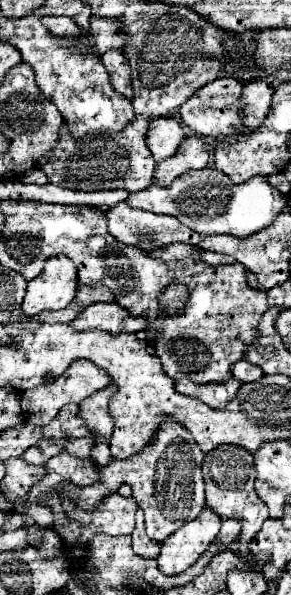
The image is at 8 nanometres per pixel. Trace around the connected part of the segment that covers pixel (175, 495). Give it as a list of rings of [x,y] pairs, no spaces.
[[[163,422],[155,440],[143,448],[137,456],[129,460],[111,460],[107,466],[99,466],[101,480],[89,488],[77,488],[73,484],[65,486],[65,496],[77,502],[81,508],[93,508],[99,504],[105,494],[113,494],[117,490],[117,482],[127,482],[133,486],[133,498],[139,508],[145,512],[145,528],[147,536],[155,542],[163,542],[169,538],[181,524],[197,518],[205,508],[205,484],[201,476],[203,452],[195,444],[193,436],[175,422]]]

